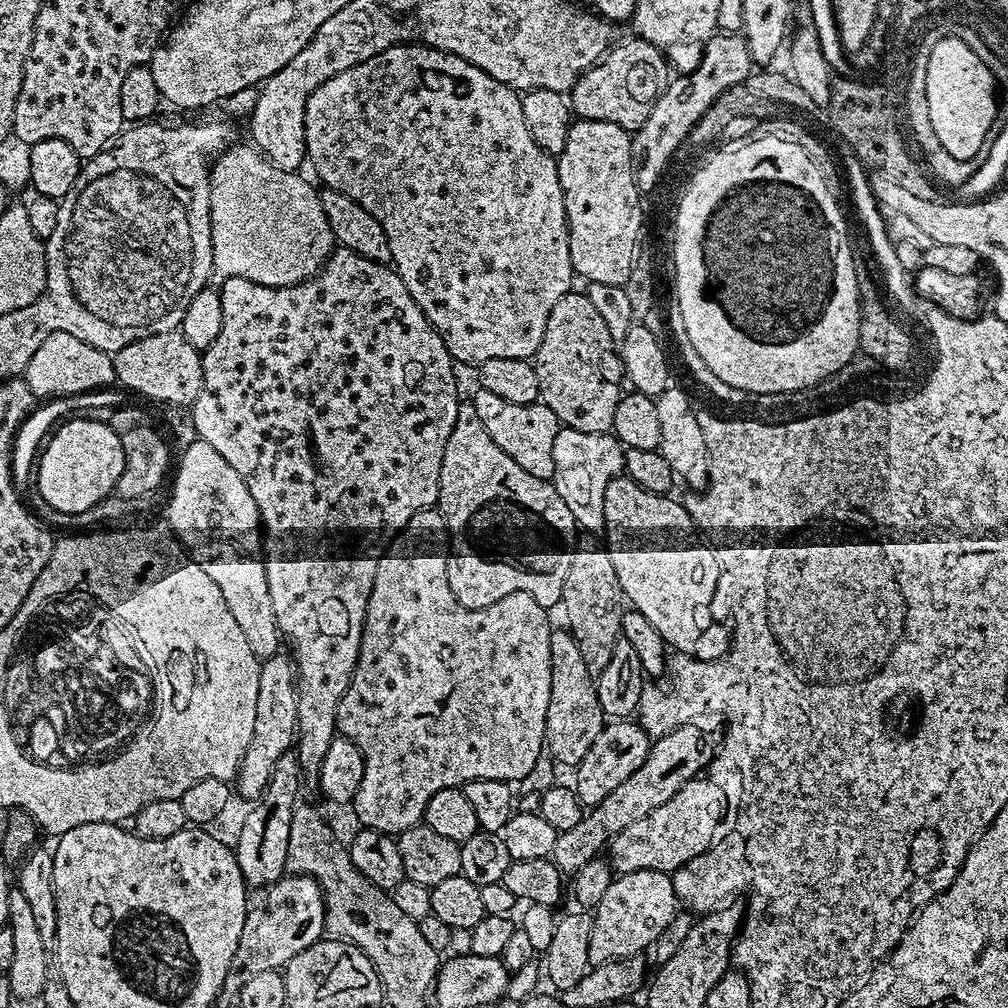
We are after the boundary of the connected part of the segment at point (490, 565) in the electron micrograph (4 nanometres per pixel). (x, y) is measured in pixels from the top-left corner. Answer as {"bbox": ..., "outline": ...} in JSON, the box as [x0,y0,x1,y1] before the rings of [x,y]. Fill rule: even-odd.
{"bbox":[438,402,581,612],"outline":[[[470,402],[461,403],[458,418],[454,422],[454,434],[442,466],[438,507],[452,535],[448,588],[462,607],[472,612],[482,612],[511,592],[525,592],[541,606],[559,605],[563,601],[566,582],[570,578],[570,566],[574,562],[574,550],[581,538],[574,514],[570,514],[566,502],[562,502],[549,481],[526,474],[518,462],[498,450],[494,438],[490,438],[490,430],[482,426],[482,418]]]}

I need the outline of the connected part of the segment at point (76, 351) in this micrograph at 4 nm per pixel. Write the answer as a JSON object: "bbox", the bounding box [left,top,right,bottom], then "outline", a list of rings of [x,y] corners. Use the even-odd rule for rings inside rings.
{"bbox":[22,332,113,398],"outline":[[[51,332],[30,354],[22,375],[36,398],[69,397],[99,389],[113,379],[112,361],[105,349],[90,346],[65,332]]]}

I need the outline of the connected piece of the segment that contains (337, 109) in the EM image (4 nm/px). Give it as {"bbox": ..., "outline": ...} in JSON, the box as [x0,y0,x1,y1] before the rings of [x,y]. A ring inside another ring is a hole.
{"bbox":[302,48,576,366],"outline":[[[398,48],[395,52],[370,58],[370,62],[362,62],[362,66],[354,66],[325,82],[306,98],[302,111],[307,167],[312,167],[319,179],[346,190],[354,202],[366,206],[366,210],[374,214],[382,226],[391,263],[395,264],[413,298],[424,307],[426,314],[430,314],[449,349],[456,354],[461,352],[476,366],[498,358],[535,358],[550,330],[550,322],[554,322],[554,310],[558,310],[564,299],[572,295],[570,282],[573,281],[576,267],[572,257],[572,215],[566,202],[566,190],[562,186],[560,162],[553,149],[538,142],[534,126],[530,126],[530,118],[526,118],[524,92],[478,62],[453,52]]]}

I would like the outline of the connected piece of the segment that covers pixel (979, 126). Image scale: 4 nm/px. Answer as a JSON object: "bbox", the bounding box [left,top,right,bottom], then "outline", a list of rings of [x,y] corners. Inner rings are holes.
{"bbox":[928,39,1002,162],"outline":[[[958,39],[943,40],[937,45],[928,67],[928,105],[932,115],[932,125],[938,134],[938,142],[944,154],[959,162],[970,162],[972,158],[978,157],[986,134],[994,132],[992,128],[1001,111],[1002,98],[1001,81],[973,48]]]}

